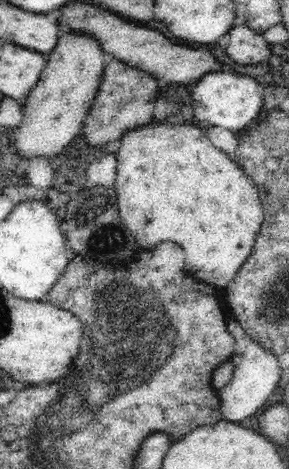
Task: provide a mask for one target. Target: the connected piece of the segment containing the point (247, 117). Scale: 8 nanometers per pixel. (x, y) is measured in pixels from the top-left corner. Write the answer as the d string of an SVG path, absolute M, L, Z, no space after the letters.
M209 72L192 85L191 107L196 120L202 124L220 126L236 132L248 126L262 110L264 97L260 84L250 76L240 76L234 72Z

